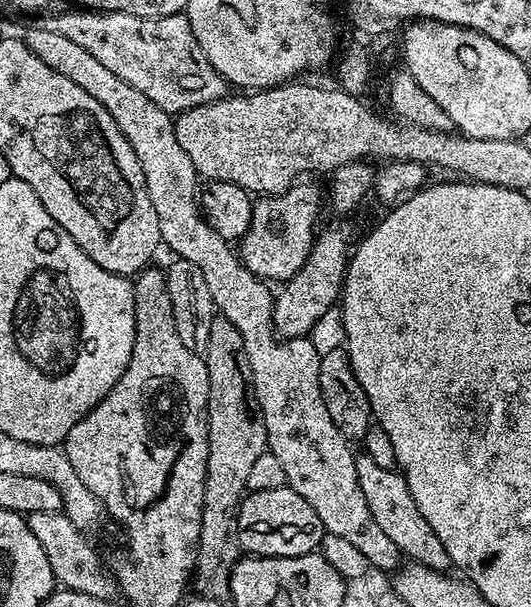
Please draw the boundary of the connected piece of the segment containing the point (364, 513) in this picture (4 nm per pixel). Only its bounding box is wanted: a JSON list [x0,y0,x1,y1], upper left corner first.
[25,30,401,572]

